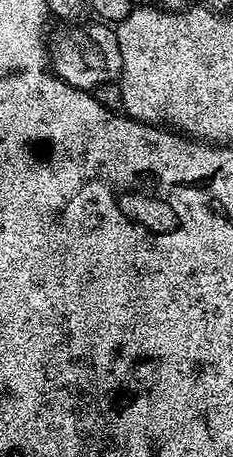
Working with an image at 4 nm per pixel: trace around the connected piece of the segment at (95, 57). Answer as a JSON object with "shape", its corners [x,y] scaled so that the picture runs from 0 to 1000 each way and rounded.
{"shape":[[[438,44],[361,46],[352,53],[288,53],[215,77],[210,83],[210,144],[249,171],[279,175],[279,184],[313,184],[313,193],[378,201],[421,199],[421,188],[455,179],[489,182],[524,153],[515,140],[519,105],[502,96],[502,79],[489,63]]]}

